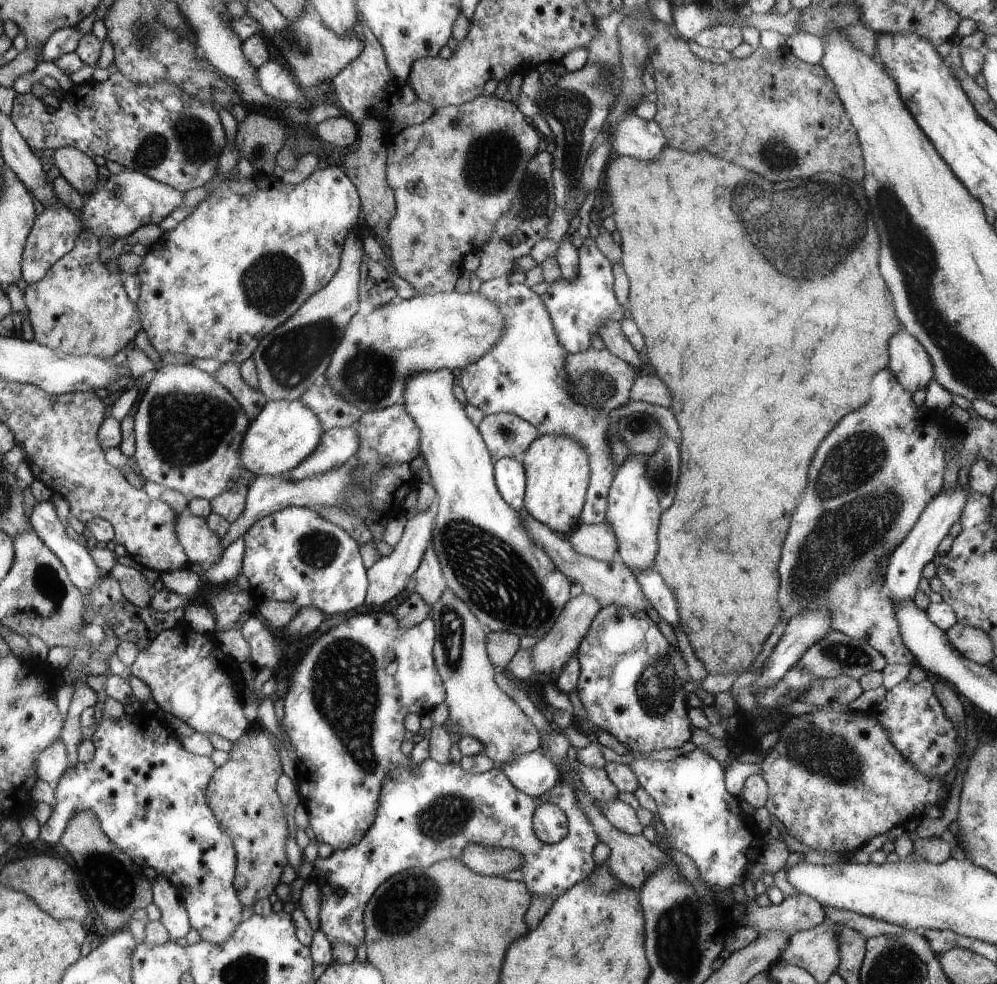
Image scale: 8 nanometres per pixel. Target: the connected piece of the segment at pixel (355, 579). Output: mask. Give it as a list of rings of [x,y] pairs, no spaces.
[[[288,507],[269,514],[268,517],[261,518],[258,522],[255,522],[250,526],[250,528],[245,532],[244,542],[246,542],[246,550],[243,573],[244,576],[248,578],[248,582],[250,582],[250,595],[255,601],[257,601],[257,603],[265,600],[292,602],[298,604],[300,608],[317,608],[318,610],[330,615],[346,614],[346,612],[350,612],[350,610],[354,610],[354,608],[360,608],[365,604],[365,598],[368,596],[369,590],[368,568],[365,566],[364,559],[361,557],[361,549],[358,542],[356,542],[356,540],[354,540],[346,530],[342,530],[340,526],[336,526],[333,522],[322,518],[322,516],[320,516],[320,514],[318,514],[314,509]]]

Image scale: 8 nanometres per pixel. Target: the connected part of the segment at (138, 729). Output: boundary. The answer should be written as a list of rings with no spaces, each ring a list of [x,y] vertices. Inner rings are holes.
[[[138,712],[135,715],[124,715],[118,722],[114,722],[112,718],[103,718],[96,728],[91,738],[92,744],[95,748],[94,758],[82,764],[78,762],[76,766],[67,768],[66,772],[59,778],[59,782],[56,788],[55,798],[57,800],[56,808],[46,823],[40,826],[40,833],[38,839],[50,846],[54,846],[56,842],[60,841],[62,834],[66,830],[66,826],[70,822],[70,818],[82,810],[90,810],[96,818],[98,818],[98,824],[102,828],[102,832],[112,840],[112,844],[116,844],[118,850],[122,850],[130,860],[133,860],[138,866],[148,866],[148,868],[154,868],[157,874],[160,876],[166,876],[174,886],[178,889],[179,896],[182,898],[185,909],[189,916],[189,923],[200,935],[200,940],[204,942],[211,942],[222,946],[225,942],[228,942],[230,938],[237,932],[238,926],[242,924],[242,912],[244,910],[244,904],[241,902],[240,895],[234,888],[235,870],[236,870],[236,853],[234,850],[234,843],[230,840],[230,837],[220,828],[217,817],[213,813],[213,809],[206,802],[206,794],[208,793],[209,782],[213,778],[213,774],[216,773],[216,766],[210,762],[210,756],[195,755],[184,750],[184,747],[177,741],[177,736],[167,726],[164,720],[156,720],[156,717],[147,712]]]

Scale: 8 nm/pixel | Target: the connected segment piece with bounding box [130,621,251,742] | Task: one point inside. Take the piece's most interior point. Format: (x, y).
(188, 677)

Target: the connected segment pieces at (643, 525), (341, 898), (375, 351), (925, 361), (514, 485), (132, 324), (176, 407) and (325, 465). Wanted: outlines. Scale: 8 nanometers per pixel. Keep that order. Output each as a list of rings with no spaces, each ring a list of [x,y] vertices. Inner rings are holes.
[[[628,456],[622,466],[617,466],[609,490],[609,512],[605,522],[614,530],[618,540],[618,559],[631,571],[642,572],[653,568],[658,550],[657,530],[662,516],[658,496],[646,480],[646,460],[635,460]]]
[[[428,757],[424,762],[417,764],[416,770],[414,766],[404,766],[386,774],[384,784],[381,786],[377,818],[357,845],[346,850],[333,850],[327,858],[321,856],[316,858],[313,868],[320,870],[325,879],[325,884],[318,884],[322,890],[322,906],[318,914],[321,933],[331,945],[344,943],[353,946],[357,951],[367,941],[365,906],[382,884],[402,870],[414,866],[428,868],[432,862],[451,857],[458,858],[464,846],[477,842],[485,847],[518,850],[518,854],[524,855],[526,860],[525,865],[520,866],[520,870],[524,873],[524,883],[528,886],[528,892],[540,898],[557,899],[565,890],[577,882],[584,881],[584,878],[588,878],[588,874],[592,874],[592,870],[597,866],[592,859],[592,850],[600,842],[600,838],[594,832],[593,820],[588,820],[588,816],[584,814],[573,784],[560,782],[544,796],[532,798],[524,791],[518,790],[499,766],[482,773],[468,773],[459,762],[440,764]],[[544,802],[556,804],[566,815],[568,832],[560,842],[542,842],[534,832],[533,818],[536,816],[538,804]]]
[[[446,292],[433,295],[415,296],[410,299],[401,298],[374,307],[368,316],[357,312],[345,330],[341,344],[334,350],[333,360],[323,379],[334,386],[346,400],[362,410],[363,414],[382,410],[386,407],[403,404],[406,380],[418,372],[428,370],[454,370],[466,368],[478,362],[501,341],[506,330],[506,316],[502,308],[493,299],[486,298],[479,292],[458,293]]]
[[[904,329],[890,342],[889,365],[901,385],[914,394],[935,379],[933,360],[919,339]]]
[[[510,457],[497,460],[496,483],[505,501],[513,506],[514,510],[521,511],[525,508],[525,492],[528,479],[523,463]]]
[[[88,230],[78,236],[72,251],[60,258],[41,281],[30,283],[25,289],[25,303],[34,331],[35,341],[69,355],[94,355],[111,359],[126,348],[142,330],[141,315],[137,302],[132,302],[124,289],[120,276],[109,274],[105,263],[99,260],[102,251],[99,240]]]
[[[190,364],[184,365],[166,365],[160,367],[155,376],[153,377],[150,385],[142,396],[140,404],[138,404],[138,410],[134,416],[134,444],[136,450],[134,450],[134,458],[136,459],[137,465],[140,468],[141,475],[144,476],[145,480],[152,480],[160,484],[163,488],[176,490],[184,494],[187,499],[192,498],[206,498],[212,500],[212,498],[218,497],[220,494],[230,491],[230,488],[240,488],[241,492],[246,491],[248,484],[255,479],[254,474],[250,470],[246,470],[244,464],[241,461],[241,442],[244,440],[244,434],[252,424],[241,403],[234,398],[231,391],[226,390],[222,383],[219,383],[212,374],[207,373],[198,369],[196,366]]]
[[[354,423],[346,428],[333,428],[325,432],[322,442],[310,457],[305,458],[300,465],[288,473],[283,473],[282,478],[290,478],[294,482],[305,481],[306,478],[326,474],[328,470],[340,468],[348,463],[357,454],[360,448],[358,425]]]

